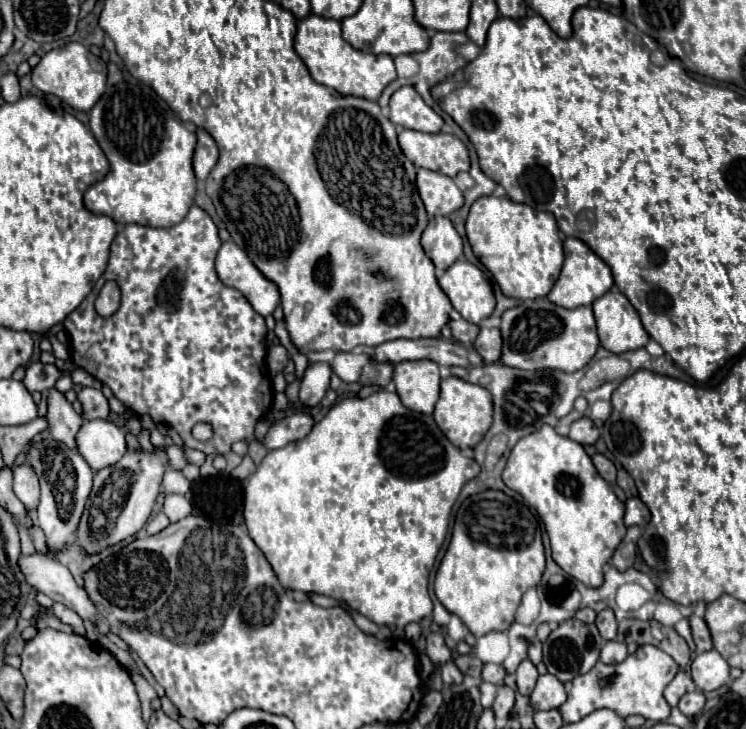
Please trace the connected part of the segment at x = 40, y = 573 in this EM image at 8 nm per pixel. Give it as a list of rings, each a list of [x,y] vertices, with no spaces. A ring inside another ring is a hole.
[[[41,552],[21,554],[19,568],[25,576],[25,582],[37,592],[43,592],[51,600],[73,608],[83,620],[95,622],[99,618],[99,612],[91,608],[91,600],[87,600],[87,592],[83,592],[83,588],[73,580],[71,572],[55,558],[49,558]]]

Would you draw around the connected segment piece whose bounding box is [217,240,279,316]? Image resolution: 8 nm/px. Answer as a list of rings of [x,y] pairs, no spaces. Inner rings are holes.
[[[225,242],[217,254],[217,274],[223,284],[239,290],[253,310],[261,316],[273,314],[279,304],[279,290],[249,260],[249,256],[233,242]]]

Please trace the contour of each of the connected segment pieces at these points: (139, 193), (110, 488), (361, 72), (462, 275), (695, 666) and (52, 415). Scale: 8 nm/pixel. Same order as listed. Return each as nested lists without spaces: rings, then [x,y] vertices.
[[[121,82],[117,86],[109,86],[107,92],[99,98],[99,102],[89,112],[91,132],[95,134],[101,150],[105,152],[111,170],[109,174],[91,186],[85,196],[85,208],[93,214],[103,214],[115,220],[117,224],[143,224],[155,228],[167,228],[179,224],[195,198],[197,178],[193,172],[193,152],[197,144],[197,136],[189,132],[153,94],[153,90],[141,84]]]
[[[155,446],[153,452],[143,448],[129,448],[117,464],[99,470],[93,478],[93,490],[87,502],[87,518],[81,518],[79,522],[77,544],[83,546],[87,552],[99,552],[125,538],[133,538],[153,512],[155,500],[161,490],[161,480],[167,468],[167,452]]]
[[[309,14],[297,20],[295,32],[295,52],[301,56],[305,66],[309,68],[311,76],[343,96],[359,96],[367,100],[377,100],[383,88],[397,78],[395,64],[389,54],[369,54],[355,50],[349,42],[341,36],[341,24],[333,18],[323,18],[317,14]]]
[[[457,260],[439,278],[441,290],[451,300],[453,308],[471,324],[489,318],[495,308],[495,296],[489,280],[475,264]]]
[[[717,650],[697,654],[691,662],[691,678],[703,692],[711,692],[729,684],[729,664],[719,656]]]
[[[51,388],[47,396],[47,422],[51,436],[75,450],[75,432],[79,430],[83,418],[73,410],[65,394],[55,388]]]

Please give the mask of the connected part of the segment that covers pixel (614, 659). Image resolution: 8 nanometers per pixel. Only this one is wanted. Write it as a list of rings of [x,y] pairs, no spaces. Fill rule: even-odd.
[[[609,640],[605,642],[603,650],[601,650],[601,662],[605,664],[617,664],[623,662],[627,658],[627,646],[619,640]]]

